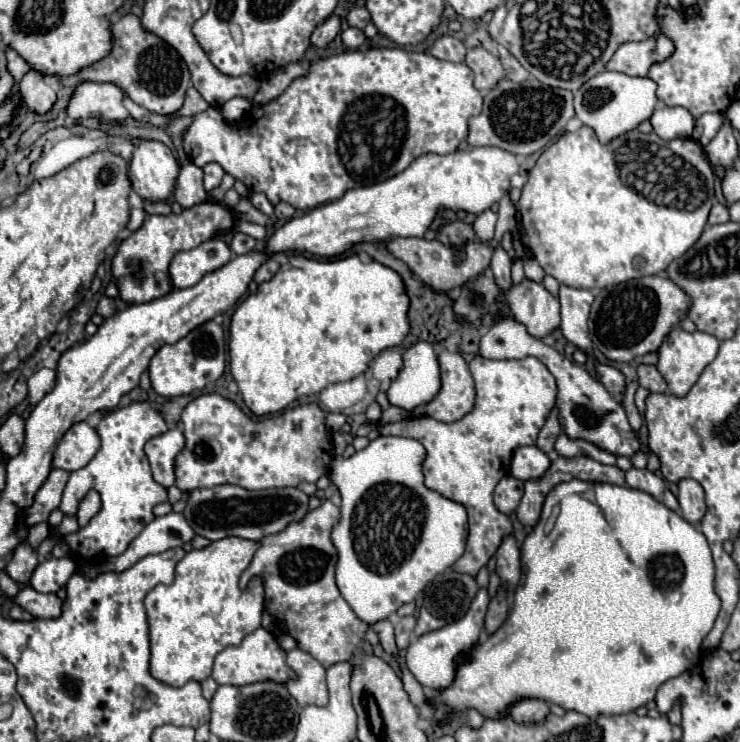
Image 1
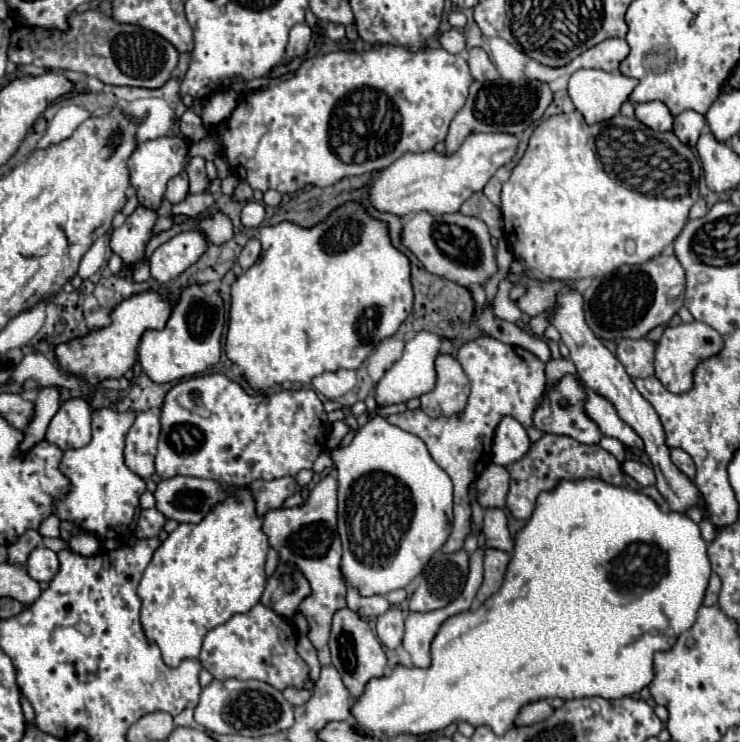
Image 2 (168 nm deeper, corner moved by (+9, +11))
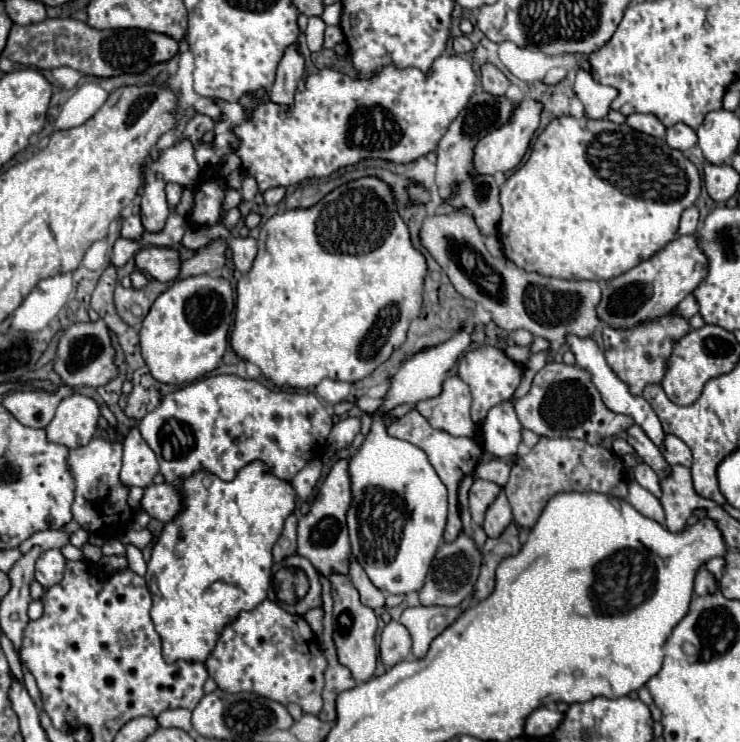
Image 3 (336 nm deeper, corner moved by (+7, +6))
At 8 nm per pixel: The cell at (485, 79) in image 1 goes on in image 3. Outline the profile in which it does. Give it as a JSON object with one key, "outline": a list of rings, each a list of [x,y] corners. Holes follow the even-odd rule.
{"outline":[[[494,64],[480,66],[480,80],[482,80],[482,88],[494,96],[502,96],[506,92],[506,88],[510,86],[508,78]]]}

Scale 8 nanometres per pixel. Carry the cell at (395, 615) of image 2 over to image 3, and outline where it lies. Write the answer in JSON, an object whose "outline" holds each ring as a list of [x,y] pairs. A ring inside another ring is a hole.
{"outline":[[[396,620],[388,622],[380,636],[380,658],[386,664],[386,668],[392,668],[394,664],[406,660],[410,654],[410,632]]]}

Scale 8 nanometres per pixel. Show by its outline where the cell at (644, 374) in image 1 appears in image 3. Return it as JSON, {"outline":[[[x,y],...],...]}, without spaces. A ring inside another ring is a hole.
{"outline":[[[664,316],[654,322],[640,324],[632,330],[604,328],[604,354],[610,368],[630,386],[632,394],[640,394],[646,384],[656,384],[664,376],[666,360],[672,352],[672,344],[688,332],[688,322],[678,316]]]}

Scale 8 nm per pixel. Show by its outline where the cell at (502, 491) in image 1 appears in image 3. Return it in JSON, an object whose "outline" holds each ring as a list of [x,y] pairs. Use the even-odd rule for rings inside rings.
{"outline":[[[474,480],[472,488],[470,488],[470,512],[472,512],[472,520],[476,526],[482,526],[484,522],[484,514],[488,510],[488,506],[494,502],[494,498],[498,498],[500,494],[500,486],[494,486],[494,482],[486,482],[486,480]]]}

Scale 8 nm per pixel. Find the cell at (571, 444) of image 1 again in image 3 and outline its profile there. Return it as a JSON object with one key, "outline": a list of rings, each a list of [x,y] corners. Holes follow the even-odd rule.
{"outline":[[[546,364],[532,382],[530,392],[524,398],[514,402],[520,424],[526,430],[536,432],[538,436],[554,436],[554,438],[578,438],[588,444],[602,444],[604,438],[616,436],[630,428],[634,422],[630,416],[610,412],[600,400],[600,392],[590,380],[586,370],[578,366],[562,364]]]}

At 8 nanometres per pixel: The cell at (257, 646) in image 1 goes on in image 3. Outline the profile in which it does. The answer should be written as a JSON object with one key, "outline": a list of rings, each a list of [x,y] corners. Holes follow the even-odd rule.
{"outline":[[[264,600],[250,612],[240,612],[240,616],[224,628],[218,638],[216,648],[212,650],[210,658],[204,662],[208,674],[214,678],[220,690],[226,692],[256,692],[280,704],[296,702],[302,706],[306,714],[318,714],[322,710],[322,688],[324,688],[324,670],[326,658],[322,656],[316,636],[312,634],[310,626],[304,622],[302,616],[288,614],[276,602]]]}

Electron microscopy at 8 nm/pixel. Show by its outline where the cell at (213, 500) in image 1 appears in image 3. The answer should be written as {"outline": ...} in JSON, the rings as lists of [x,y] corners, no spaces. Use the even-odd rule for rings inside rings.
{"outline":[[[150,484],[144,490],[142,508],[150,514],[150,518],[156,518],[160,522],[170,522],[178,510],[182,510],[182,490],[172,484]]]}

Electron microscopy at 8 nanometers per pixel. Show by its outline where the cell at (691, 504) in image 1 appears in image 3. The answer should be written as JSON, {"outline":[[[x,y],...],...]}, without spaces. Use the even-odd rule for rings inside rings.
{"outline":[[[666,434],[664,438],[664,458],[668,464],[682,464],[686,468],[692,466],[692,454],[690,454],[690,448],[676,436],[672,434]]]}

